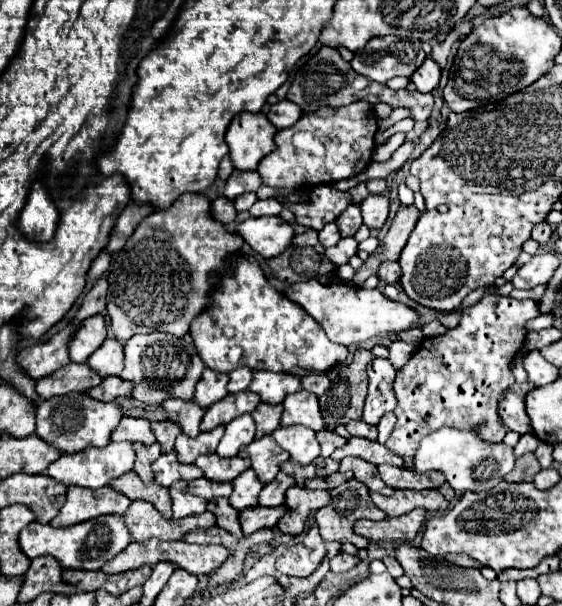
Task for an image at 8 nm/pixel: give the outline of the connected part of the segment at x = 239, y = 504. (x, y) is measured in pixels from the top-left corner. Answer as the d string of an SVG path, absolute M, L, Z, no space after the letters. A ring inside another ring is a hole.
M249 468L243 474L239 474L239 478L235 478L233 488L235 490L229 496L229 502L237 510L243 510L247 506L257 506L257 500L259 500L259 492L263 488L263 482L257 478L255 470Z

